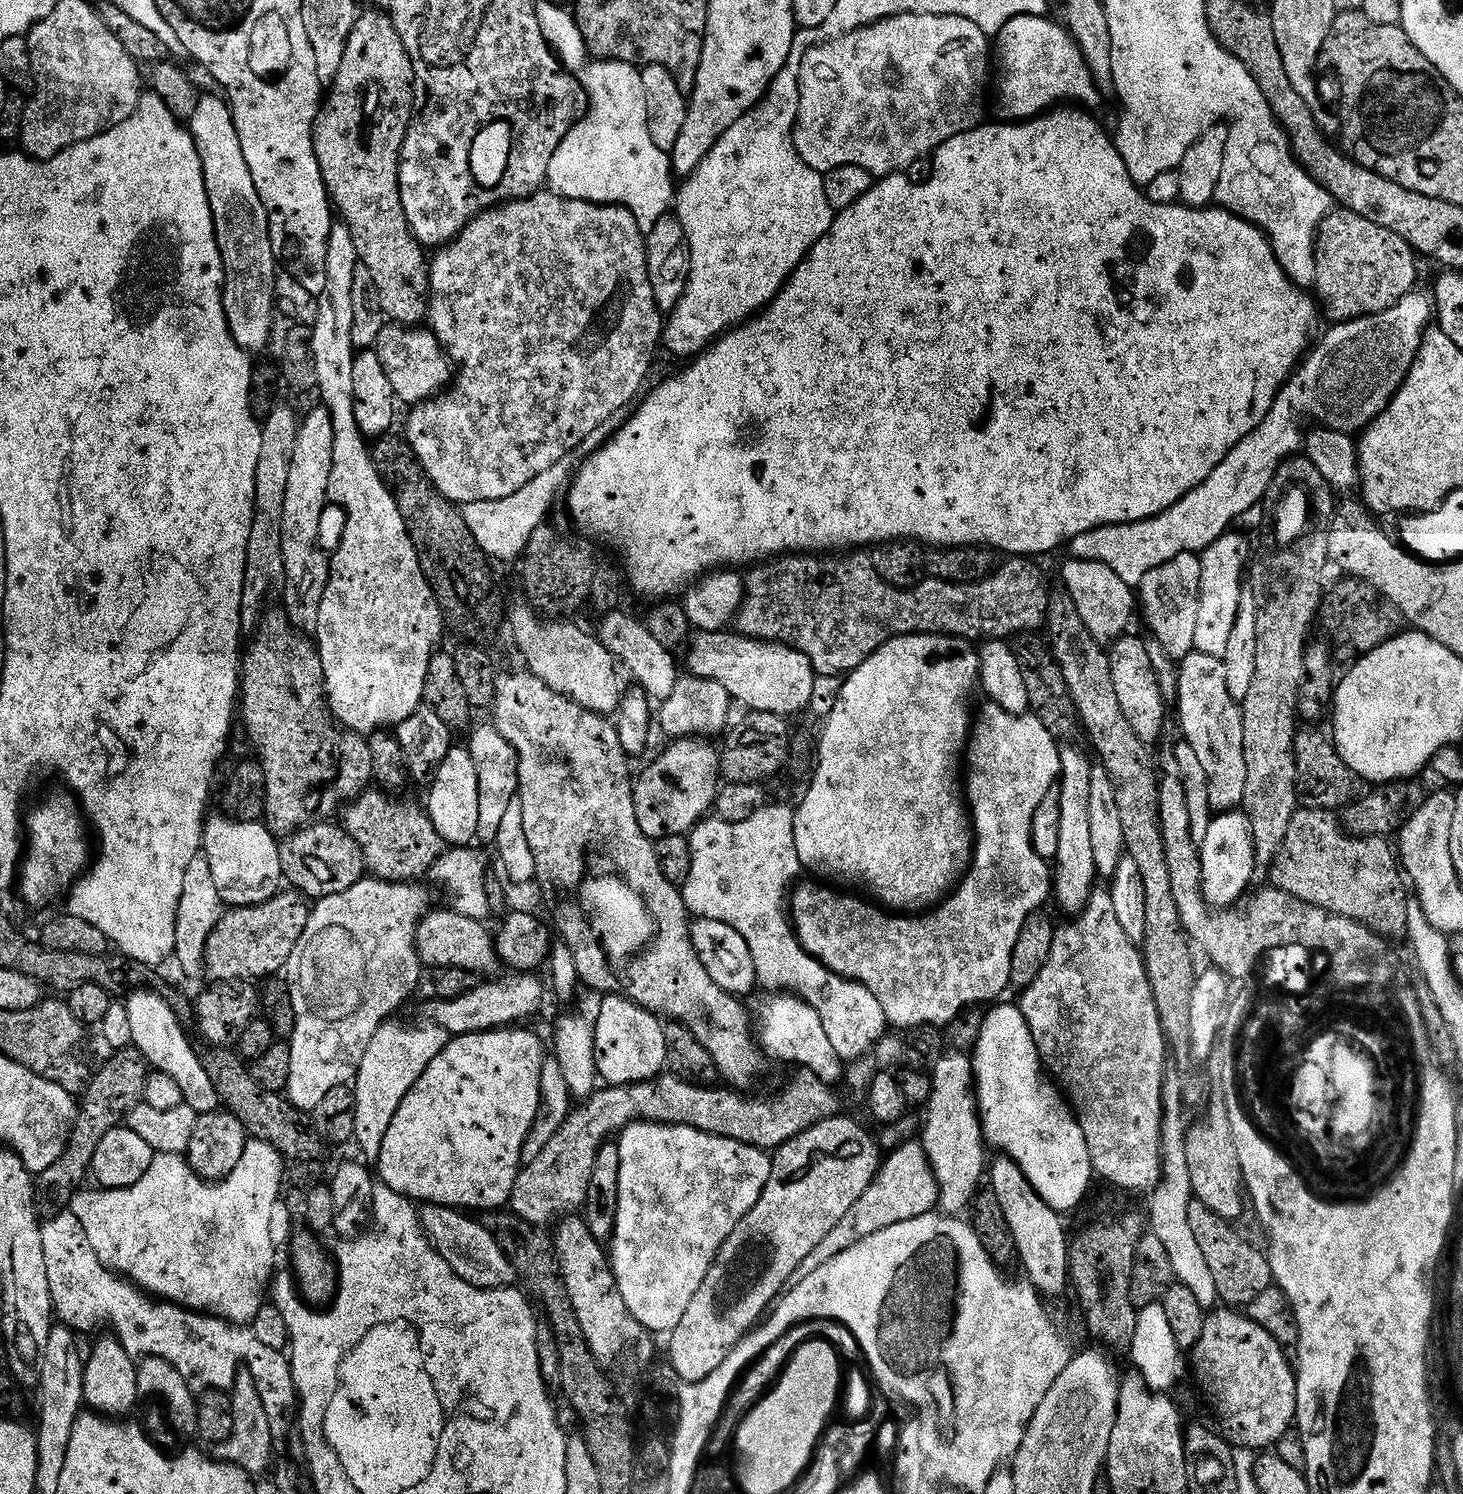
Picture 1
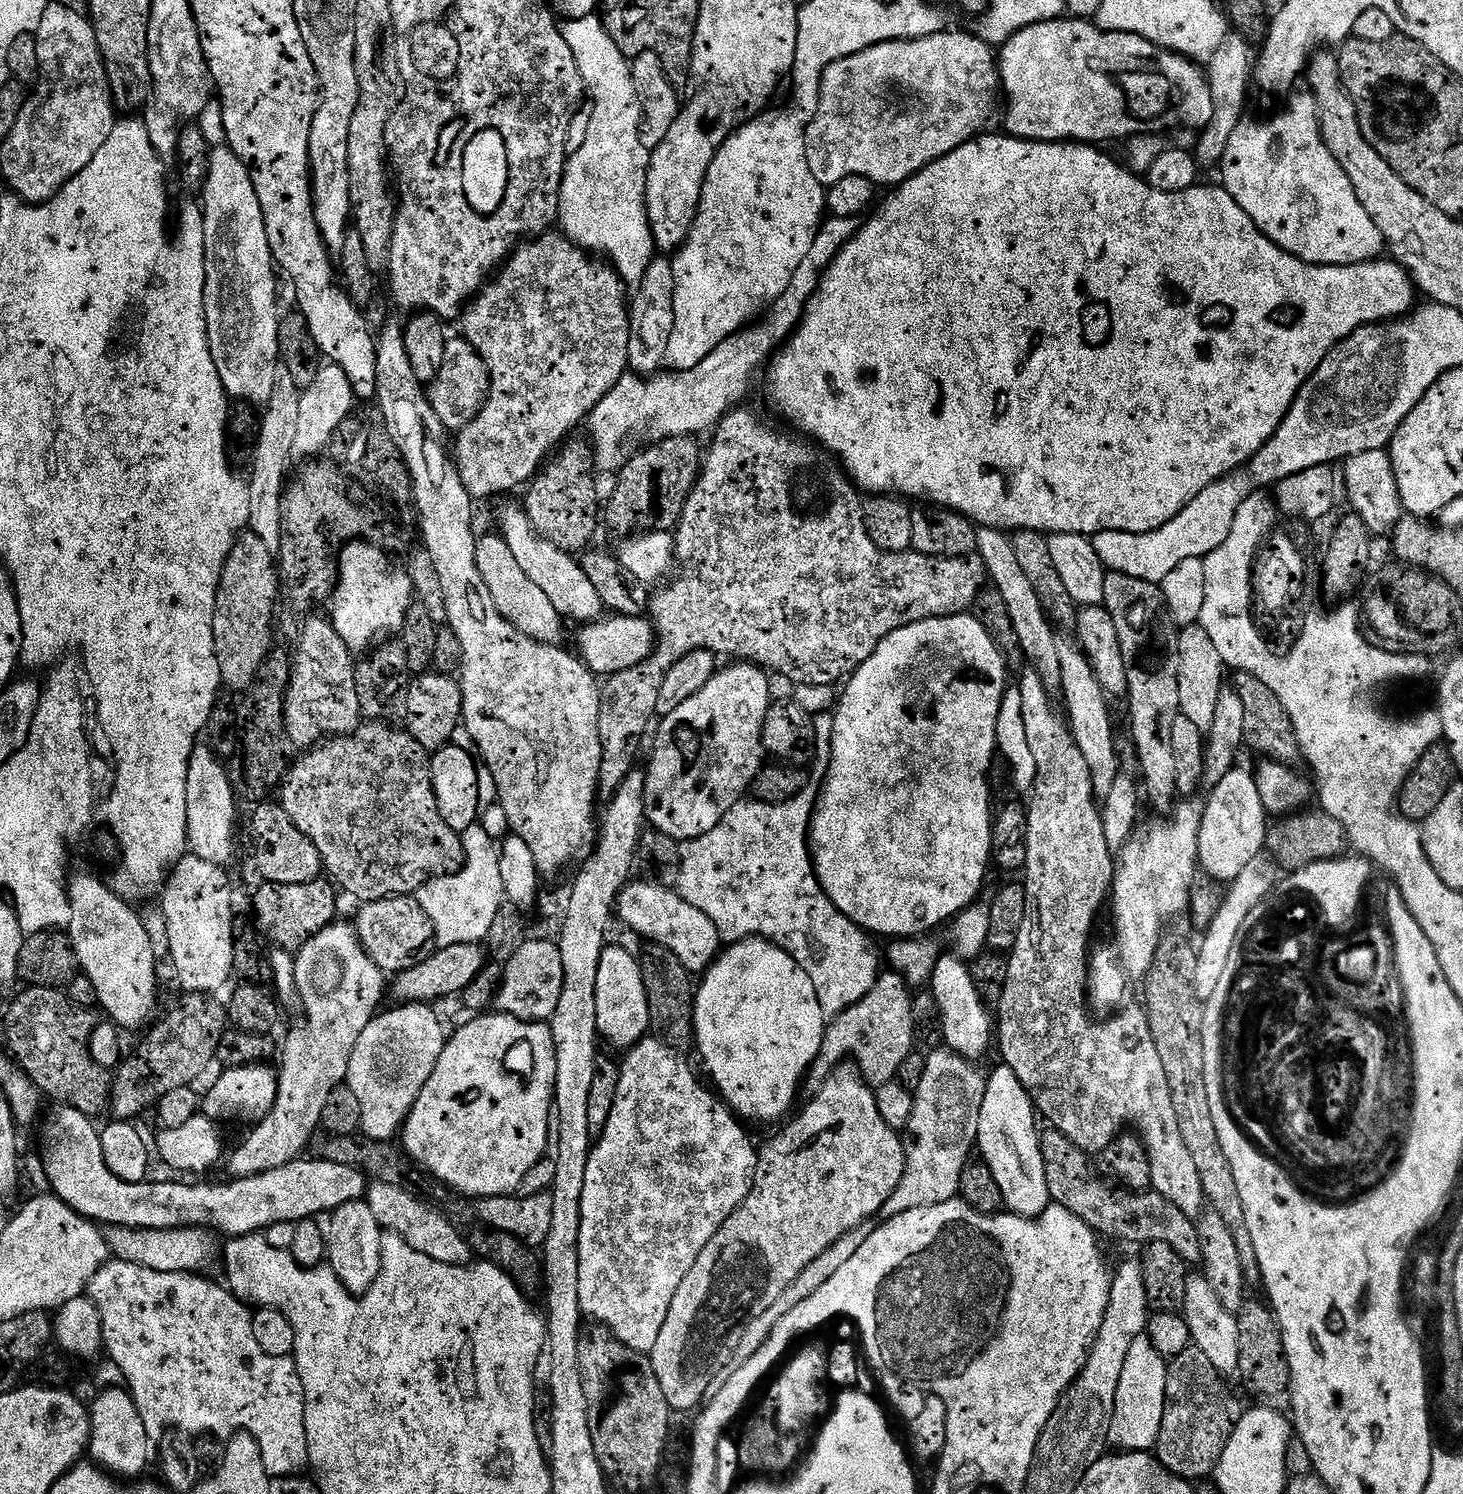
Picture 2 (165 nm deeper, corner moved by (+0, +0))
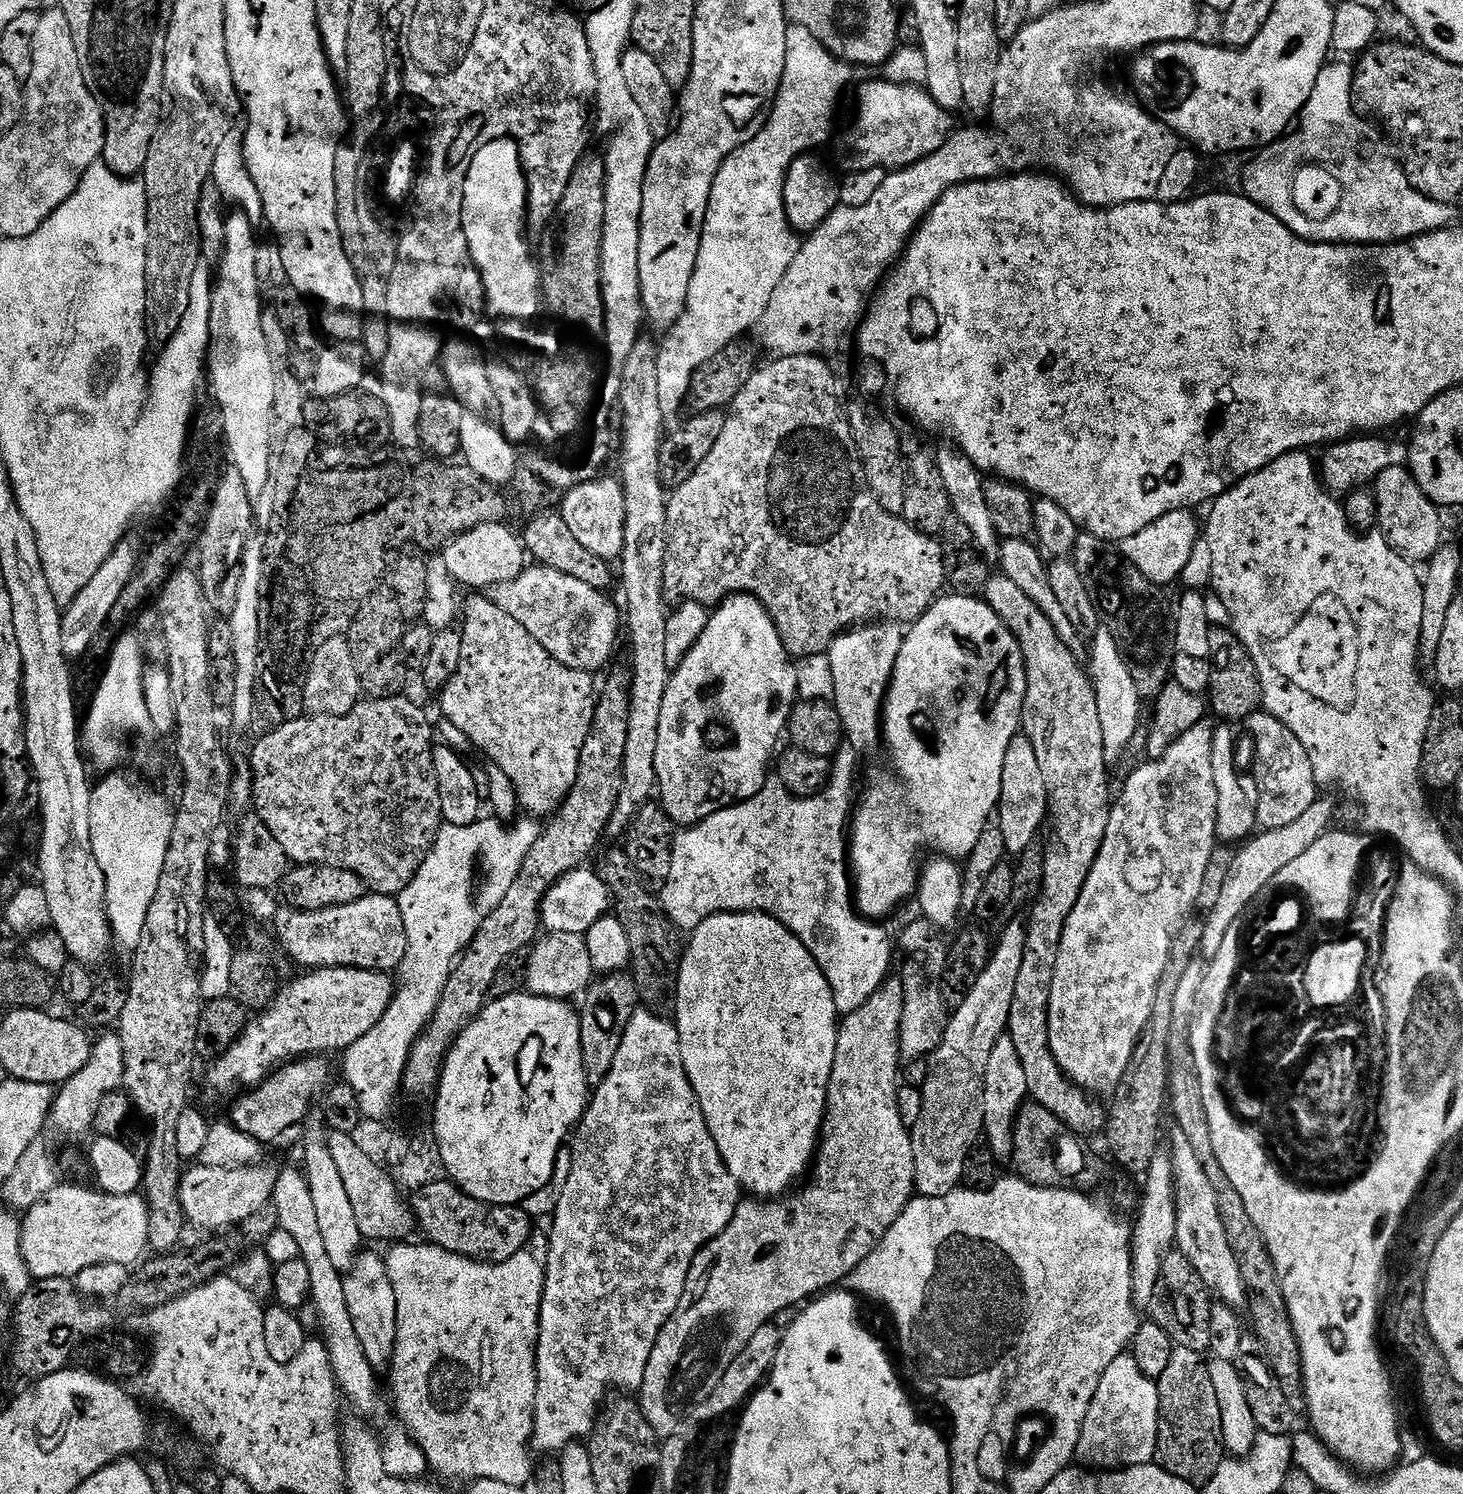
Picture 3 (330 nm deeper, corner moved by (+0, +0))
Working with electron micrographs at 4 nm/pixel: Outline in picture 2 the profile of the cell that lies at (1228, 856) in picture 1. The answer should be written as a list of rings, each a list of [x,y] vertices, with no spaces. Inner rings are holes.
[[[1240,766],[1222,778],[1222,782],[1211,785],[1209,796],[1206,796],[1204,817],[1198,834],[1198,864],[1216,880],[1231,882],[1254,862],[1256,856],[1265,851],[1265,840],[1270,829],[1270,820],[1258,792],[1256,777],[1251,771],[1243,772]]]

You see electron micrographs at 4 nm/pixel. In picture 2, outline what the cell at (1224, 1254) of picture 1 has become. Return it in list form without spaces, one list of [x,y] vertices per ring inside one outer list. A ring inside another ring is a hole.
[[[1048,1130],[1041,1135],[1040,1149],[1046,1166],[1046,1186],[1052,1204],[1061,1204],[1070,1214],[1082,1218],[1093,1232],[1104,1236],[1117,1236],[1128,1244],[1143,1246],[1150,1242],[1167,1242],[1174,1246],[1189,1265],[1201,1263],[1202,1246],[1197,1221],[1190,1219],[1174,1202],[1156,1191],[1130,1192],[1117,1190],[1105,1177],[1096,1171],[1089,1153],[1082,1151],[1066,1134]]]

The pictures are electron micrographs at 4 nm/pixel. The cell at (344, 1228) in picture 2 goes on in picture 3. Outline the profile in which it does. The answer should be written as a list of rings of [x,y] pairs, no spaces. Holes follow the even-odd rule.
[[[361,1251],[353,1266],[343,1273],[346,1306],[350,1309],[350,1318],[354,1318],[354,1334],[366,1350],[370,1366],[377,1370],[387,1369],[392,1362],[398,1334],[398,1298],[390,1282],[388,1262],[376,1252]]]

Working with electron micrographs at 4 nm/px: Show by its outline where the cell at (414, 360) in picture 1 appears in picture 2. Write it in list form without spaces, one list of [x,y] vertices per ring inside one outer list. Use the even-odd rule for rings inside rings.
[[[462,336],[457,337],[457,340],[449,338],[446,342],[446,358],[442,358],[442,370],[438,370],[438,374],[426,388],[430,406],[444,423],[445,429],[456,434],[475,420],[488,400],[490,388],[488,367],[477,354],[476,348]]]

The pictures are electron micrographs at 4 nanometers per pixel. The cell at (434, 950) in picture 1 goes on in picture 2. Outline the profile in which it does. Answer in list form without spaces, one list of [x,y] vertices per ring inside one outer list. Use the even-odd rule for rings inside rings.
[[[392,896],[388,900],[373,900],[361,908],[364,909],[357,914],[356,920],[354,919],[360,945],[385,974],[410,970],[410,966],[418,966],[418,962],[432,955],[432,921],[428,919],[426,910],[422,910],[422,906],[412,896]]]

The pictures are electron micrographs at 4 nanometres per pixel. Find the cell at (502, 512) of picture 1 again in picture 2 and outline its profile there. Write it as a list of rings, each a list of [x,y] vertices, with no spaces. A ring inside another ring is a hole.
[[[829,217],[810,246],[809,253],[795,271],[789,286],[763,313],[762,318],[735,332],[722,342],[698,366],[679,370],[664,370],[647,378],[639,374],[626,374],[598,402],[592,411],[586,428],[592,431],[590,443],[594,449],[594,464],[601,473],[619,473],[628,461],[647,444],[657,444],[671,436],[695,437],[696,432],[711,433],[720,419],[737,407],[736,404],[748,392],[756,371],[771,361],[774,353],[788,343],[788,337],[804,319],[810,298],[816,293],[822,273],[834,257],[855,236],[860,222],[858,218]]]

